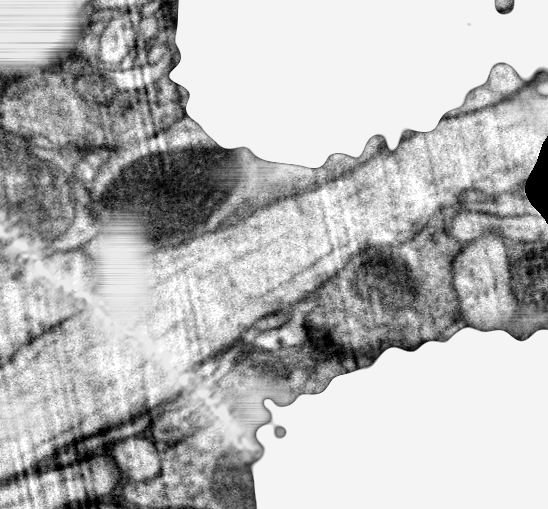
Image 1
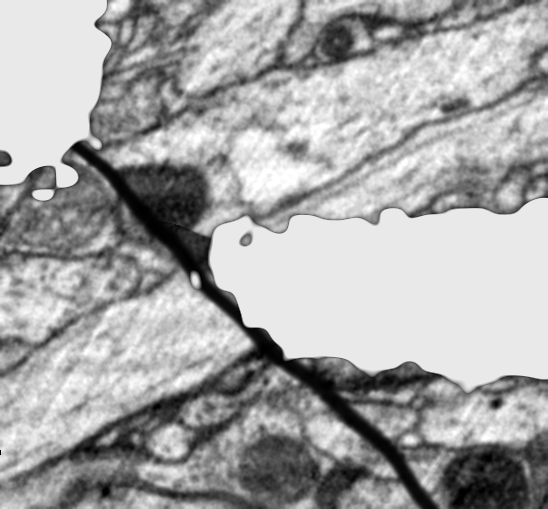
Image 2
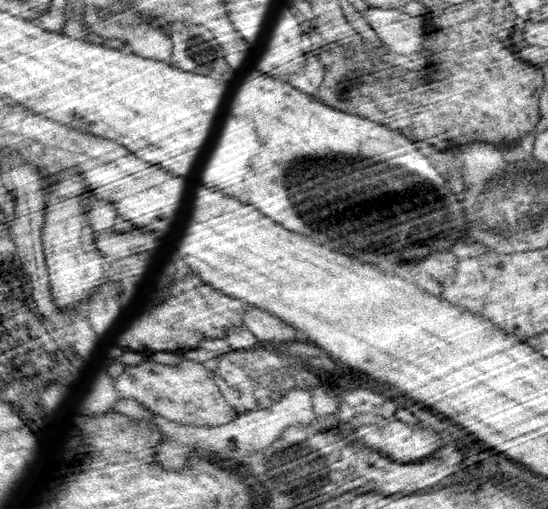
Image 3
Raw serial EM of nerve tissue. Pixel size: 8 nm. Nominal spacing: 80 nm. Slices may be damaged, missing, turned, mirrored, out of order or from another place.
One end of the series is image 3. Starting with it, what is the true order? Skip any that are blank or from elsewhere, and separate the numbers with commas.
3, 2, 1

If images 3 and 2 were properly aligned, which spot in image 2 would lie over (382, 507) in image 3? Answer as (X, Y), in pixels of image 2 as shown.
(193, 506)

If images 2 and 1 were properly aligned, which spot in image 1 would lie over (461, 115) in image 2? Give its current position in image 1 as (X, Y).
(479, 111)

